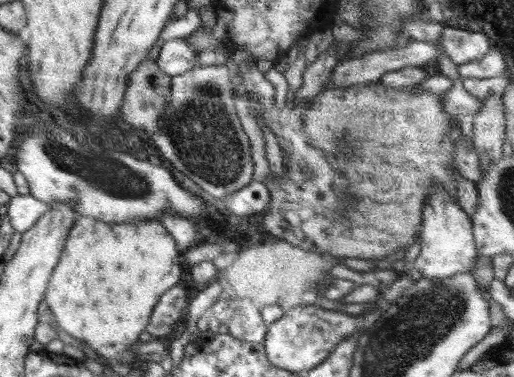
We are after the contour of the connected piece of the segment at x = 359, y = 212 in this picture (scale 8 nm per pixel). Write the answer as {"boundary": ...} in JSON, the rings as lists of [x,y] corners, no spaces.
{"boundary":[[[235,49],[235,51],[231,51],[230,58],[234,61],[234,64],[237,65],[237,69],[239,69],[239,73],[241,73],[241,79],[242,83],[245,88],[245,93],[243,95],[244,98],[246,98],[248,101],[257,101],[259,105],[261,105],[262,109],[264,110],[262,112],[262,117],[265,119],[265,123],[267,123],[267,127],[271,128],[271,131],[275,133],[276,137],[279,141],[279,147],[282,151],[282,157],[283,157],[283,174],[277,176],[273,176],[271,173],[268,177],[268,180],[271,181],[271,185],[273,185],[273,188],[270,193],[270,204],[268,207],[268,210],[263,214],[263,227],[265,228],[265,231],[267,233],[273,235],[273,237],[277,237],[277,239],[283,239],[283,241],[287,241],[287,243],[291,243],[291,245],[295,245],[295,247],[299,247],[299,249],[305,249],[305,251],[311,251],[313,253],[326,253],[331,254],[333,256],[337,257],[355,257],[355,259],[374,259],[375,261],[379,259],[383,259],[386,257],[386,255],[391,255],[398,251],[399,249],[405,247],[411,246],[417,237],[421,235],[422,231],[422,225],[423,225],[423,204],[426,203],[426,199],[428,198],[428,193],[430,193],[431,189],[429,189],[429,184],[431,184],[431,181],[433,181],[433,184],[439,184],[439,186],[443,186],[445,190],[448,191],[450,194],[450,197],[454,199],[454,201],[457,202],[456,197],[456,185],[457,182],[454,179],[454,176],[459,175],[459,171],[455,169],[455,163],[453,163],[453,146],[457,144],[459,141],[468,140],[463,136],[461,133],[461,129],[459,129],[459,125],[456,125],[456,129],[452,128],[452,122],[455,122],[452,117],[453,115],[447,115],[447,111],[443,111],[443,101],[441,101],[441,95],[433,94],[433,93],[427,93],[427,91],[423,91],[423,93],[415,93],[415,91],[410,91],[407,89],[403,90],[395,90],[391,87],[385,87],[385,85],[381,85],[380,82],[378,83],[371,83],[371,84],[357,84],[354,86],[346,87],[345,89],[340,89],[339,87],[335,87],[335,89],[325,89],[323,90],[323,93],[319,94],[319,97],[315,98],[313,102],[311,102],[311,106],[307,109],[303,109],[303,106],[299,106],[299,109],[283,109],[279,110],[278,108],[275,108],[274,99],[275,99],[275,89],[273,88],[273,84],[267,80],[265,75],[259,71],[257,68],[257,59],[253,58],[249,53],[246,53],[245,51]]]}

